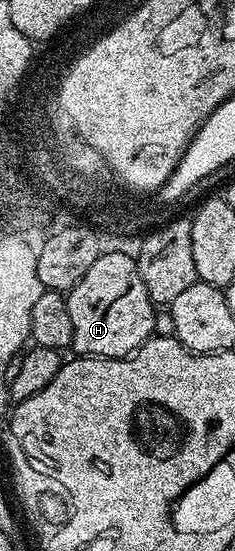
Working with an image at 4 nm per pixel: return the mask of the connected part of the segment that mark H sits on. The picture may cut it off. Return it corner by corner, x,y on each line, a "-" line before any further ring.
104,251
89,266
89,271
77,286
66,293
69,306
69,319
73,322
73,342
71,348
79,356
101,356
114,358
117,356
129,356
142,346
146,340
151,339
155,330
156,305
149,298
149,290
145,290
145,282
141,282
139,266
134,255
127,252

